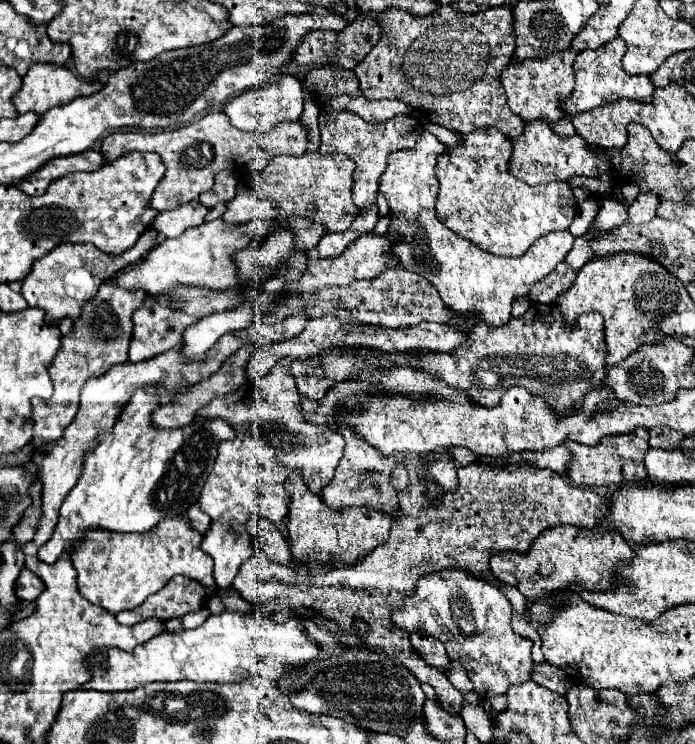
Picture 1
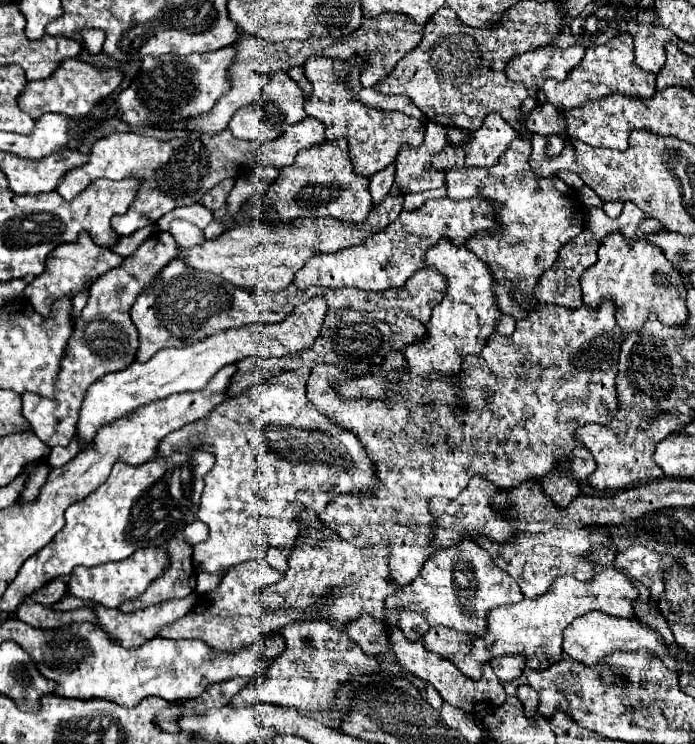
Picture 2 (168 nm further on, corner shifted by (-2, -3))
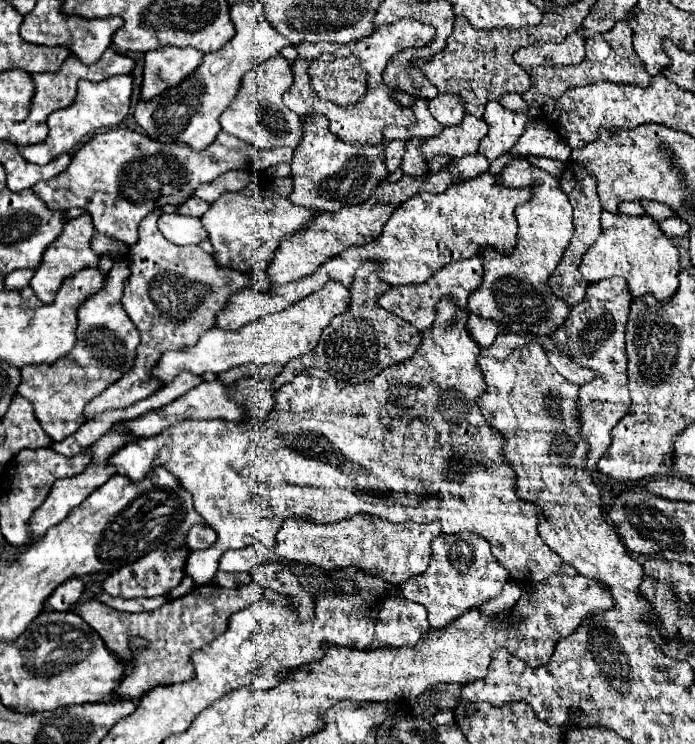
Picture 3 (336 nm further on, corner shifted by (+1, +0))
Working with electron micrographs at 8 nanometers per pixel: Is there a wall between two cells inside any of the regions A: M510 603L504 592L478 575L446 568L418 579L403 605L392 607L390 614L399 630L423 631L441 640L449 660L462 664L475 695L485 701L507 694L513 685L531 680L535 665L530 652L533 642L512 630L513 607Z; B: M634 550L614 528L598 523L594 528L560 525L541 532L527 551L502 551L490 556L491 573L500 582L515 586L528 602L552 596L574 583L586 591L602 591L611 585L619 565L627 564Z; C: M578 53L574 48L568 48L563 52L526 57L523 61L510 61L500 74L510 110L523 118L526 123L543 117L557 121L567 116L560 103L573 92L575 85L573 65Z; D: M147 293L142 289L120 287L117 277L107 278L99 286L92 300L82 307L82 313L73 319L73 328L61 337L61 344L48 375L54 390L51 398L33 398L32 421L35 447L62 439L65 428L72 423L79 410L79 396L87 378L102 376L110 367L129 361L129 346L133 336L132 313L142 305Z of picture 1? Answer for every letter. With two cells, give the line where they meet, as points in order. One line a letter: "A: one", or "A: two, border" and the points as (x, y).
A: one
B: one
C: one
D: one

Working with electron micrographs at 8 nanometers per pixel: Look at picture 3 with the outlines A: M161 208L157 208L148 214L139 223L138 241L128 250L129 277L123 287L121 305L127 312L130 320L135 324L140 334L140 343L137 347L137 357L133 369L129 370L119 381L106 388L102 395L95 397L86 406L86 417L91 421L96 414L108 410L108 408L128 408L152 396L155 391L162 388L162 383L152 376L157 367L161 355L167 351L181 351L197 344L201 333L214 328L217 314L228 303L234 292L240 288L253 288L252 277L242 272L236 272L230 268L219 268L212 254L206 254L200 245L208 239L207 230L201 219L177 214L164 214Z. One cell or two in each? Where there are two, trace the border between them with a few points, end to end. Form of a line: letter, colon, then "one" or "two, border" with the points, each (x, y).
A: two, border (163, 213), (158, 218), (157, 226), (170, 242), (180, 246), (199, 246)

